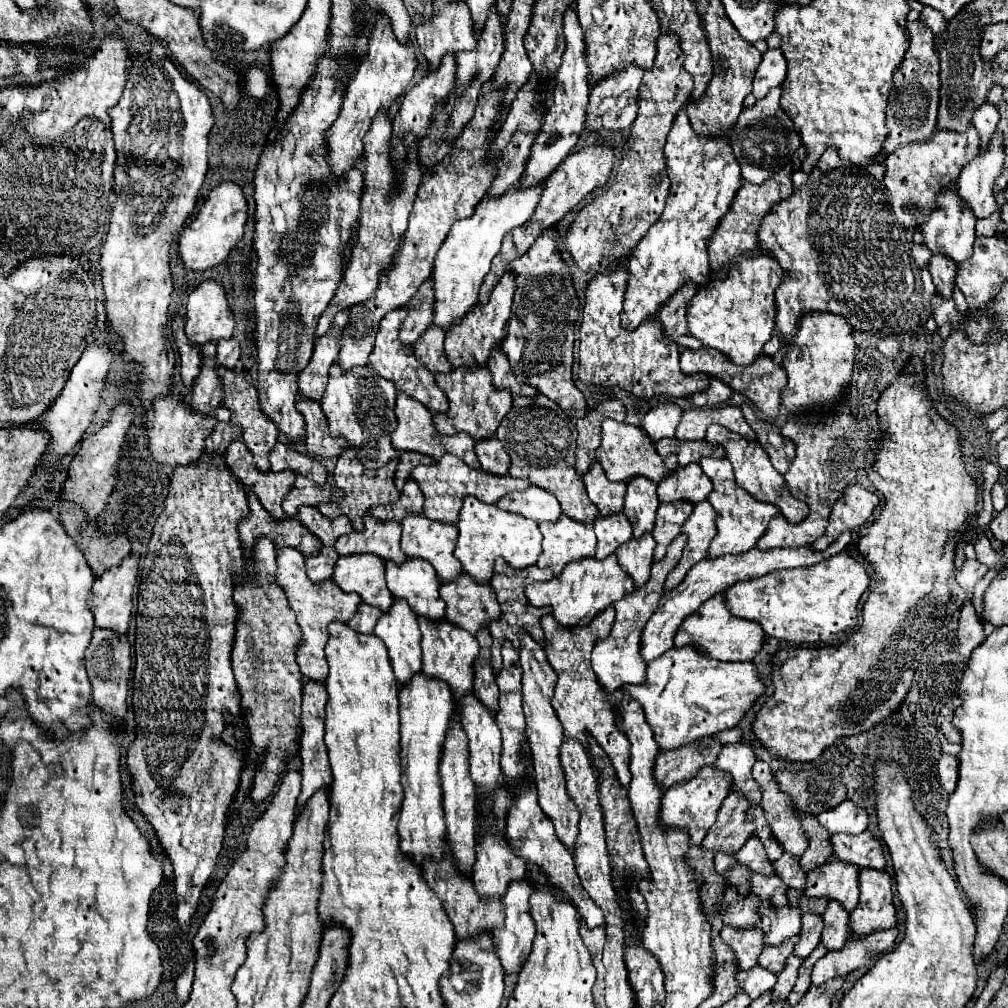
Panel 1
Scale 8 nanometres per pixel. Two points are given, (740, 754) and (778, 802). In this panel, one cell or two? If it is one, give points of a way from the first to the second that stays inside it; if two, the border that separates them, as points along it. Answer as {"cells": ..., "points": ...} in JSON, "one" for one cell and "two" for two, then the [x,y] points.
{"cells":"two","points":[[756,761],[752,768],[752,776],[755,778],[755,781],[759,784],[761,790],[762,797],[760,805]]}

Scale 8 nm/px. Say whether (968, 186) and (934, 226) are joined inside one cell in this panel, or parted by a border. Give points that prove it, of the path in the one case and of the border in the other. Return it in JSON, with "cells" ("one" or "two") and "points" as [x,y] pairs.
{"cells":"two","points":[[955,185],[957,186],[960,198],[963,198],[967,202],[968,208],[971,208],[972,212],[975,214],[975,217],[978,218]]}

